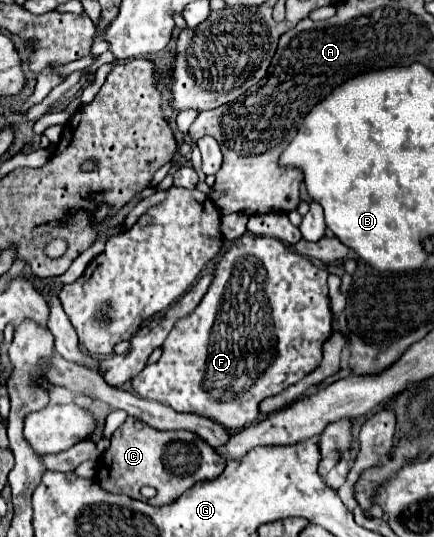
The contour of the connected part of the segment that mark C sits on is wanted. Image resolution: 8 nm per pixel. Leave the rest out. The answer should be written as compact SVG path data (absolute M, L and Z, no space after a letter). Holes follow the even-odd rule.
M126 417L126 421L114 431L112 445L100 457L98 483L118 495L128 495L132 499L146 501L150 505L170 505L184 491L188 491L198 481L208 481L218 477L226 467L226 459L216 453L206 441L202 441L192 431L160 431L136 417ZM152 485L158 495L146 499L140 495L140 487Z

